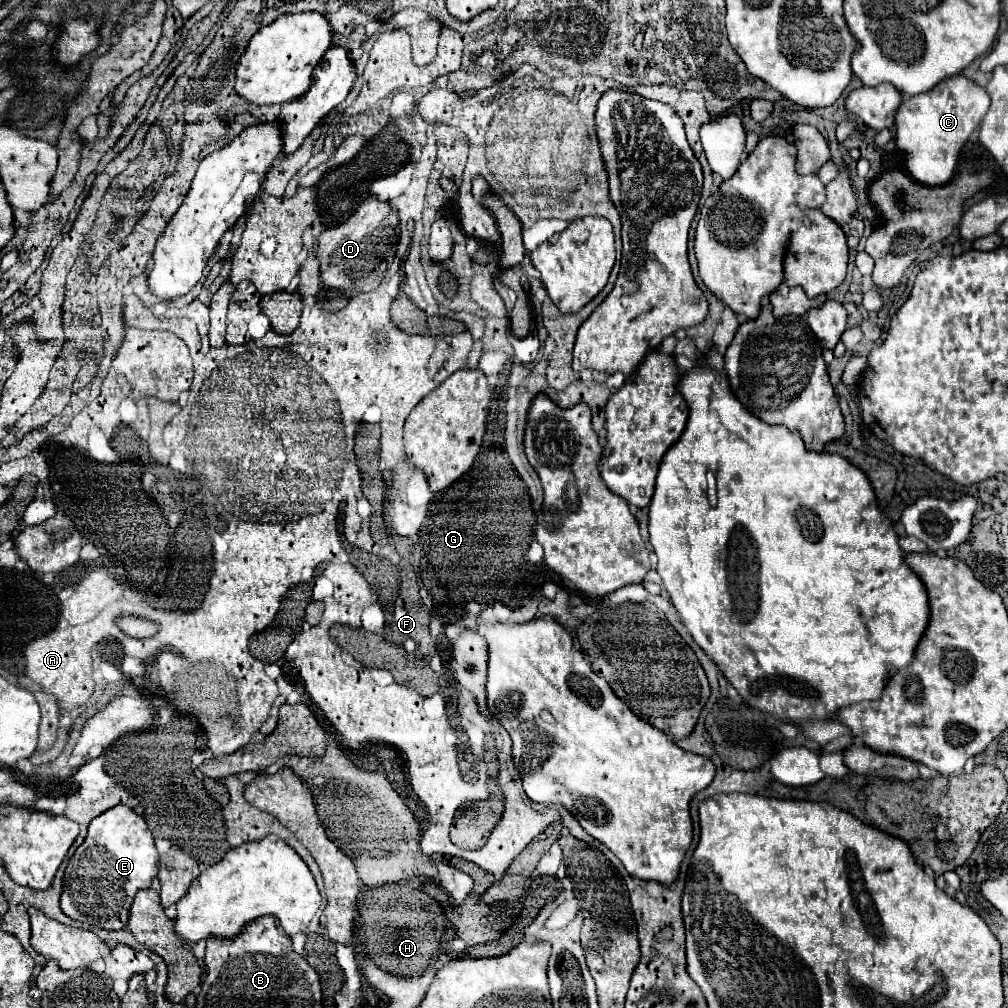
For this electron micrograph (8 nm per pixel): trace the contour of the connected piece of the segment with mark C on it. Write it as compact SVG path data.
M966 76L942 80L924 96L904 98L896 114L896 146L906 156L908 174L924 186L946 184L956 170L960 148L990 108L988 92Z

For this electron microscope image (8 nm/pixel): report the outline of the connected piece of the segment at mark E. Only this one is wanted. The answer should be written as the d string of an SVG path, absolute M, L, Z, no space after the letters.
M124 804L114 806L90 822L86 840L66 866L64 894L60 900L62 912L94 928L120 930L128 924L128 912L136 892L148 888L156 874L158 850L146 820Z

